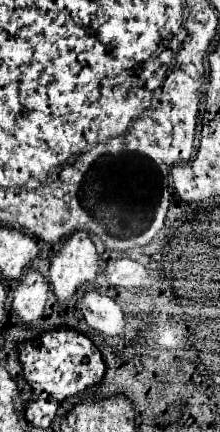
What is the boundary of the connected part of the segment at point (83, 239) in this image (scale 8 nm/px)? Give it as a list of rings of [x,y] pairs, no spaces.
[[[79,230],[73,232],[61,250],[51,258],[49,282],[59,302],[71,300],[77,294],[77,288],[95,280],[99,274],[99,258],[95,244],[89,234]]]

